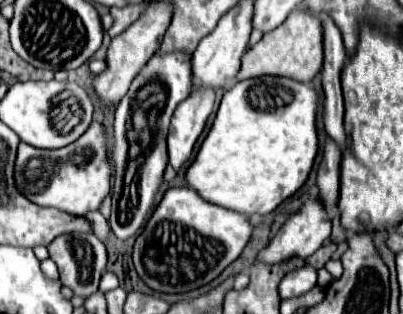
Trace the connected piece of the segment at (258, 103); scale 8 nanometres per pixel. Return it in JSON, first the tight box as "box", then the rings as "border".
{"box":[186,76,318,214],"border":[[[284,76],[248,78],[224,92],[214,124],[202,142],[196,160],[186,170],[188,184],[202,194],[204,200],[242,212],[242,214],[270,214],[286,198],[298,192],[310,176],[318,154],[316,130],[318,94],[312,86]]]}

